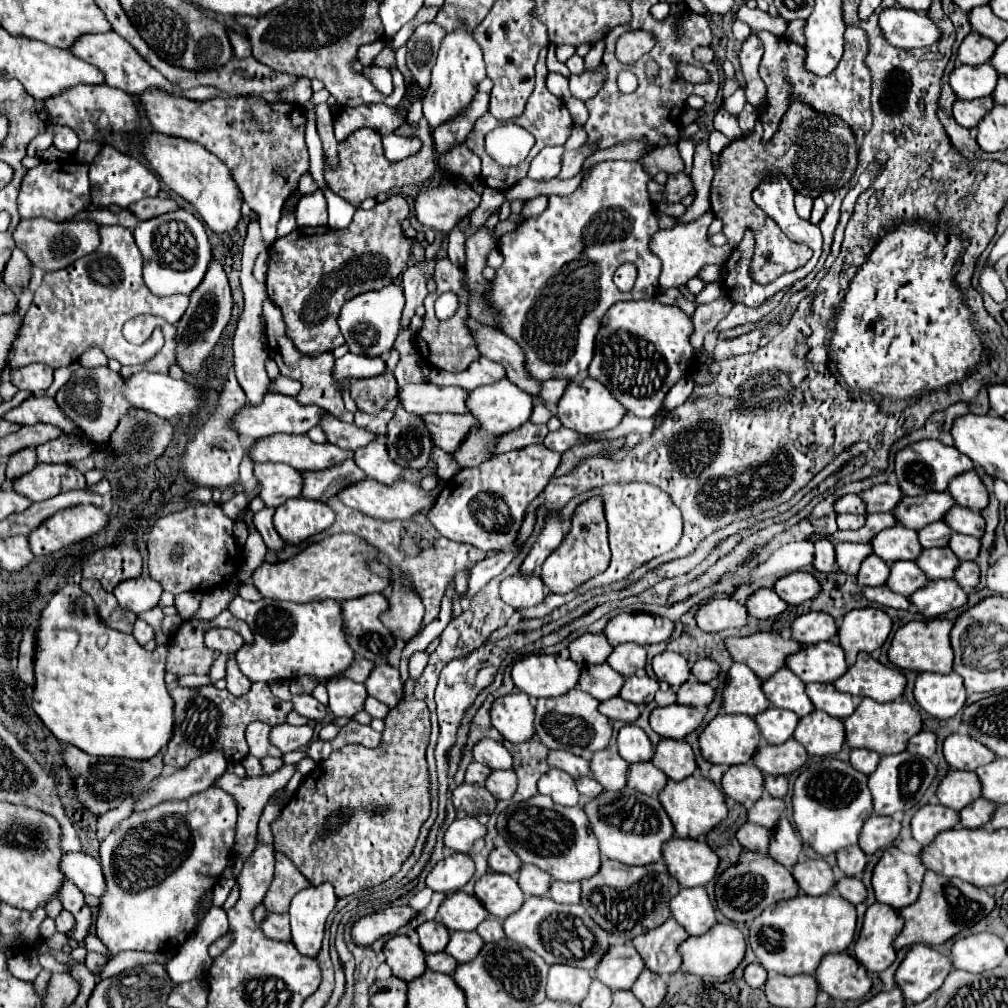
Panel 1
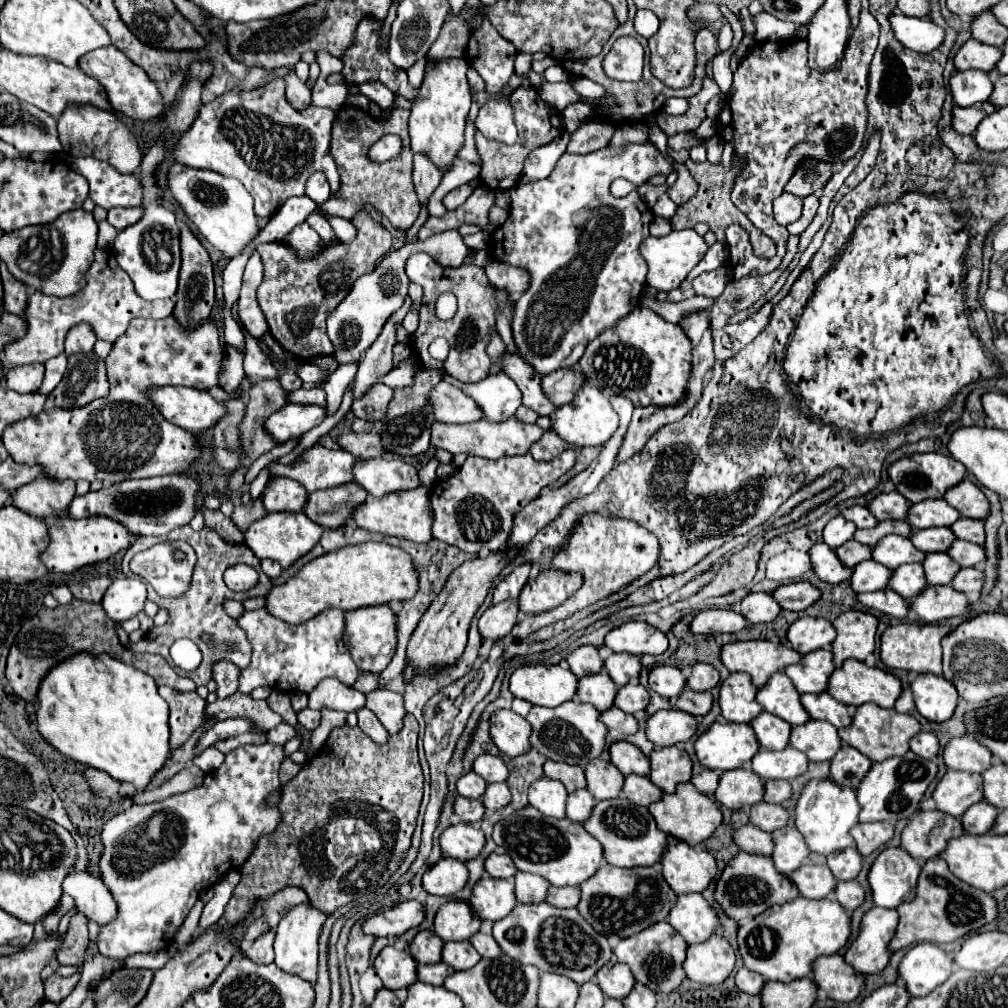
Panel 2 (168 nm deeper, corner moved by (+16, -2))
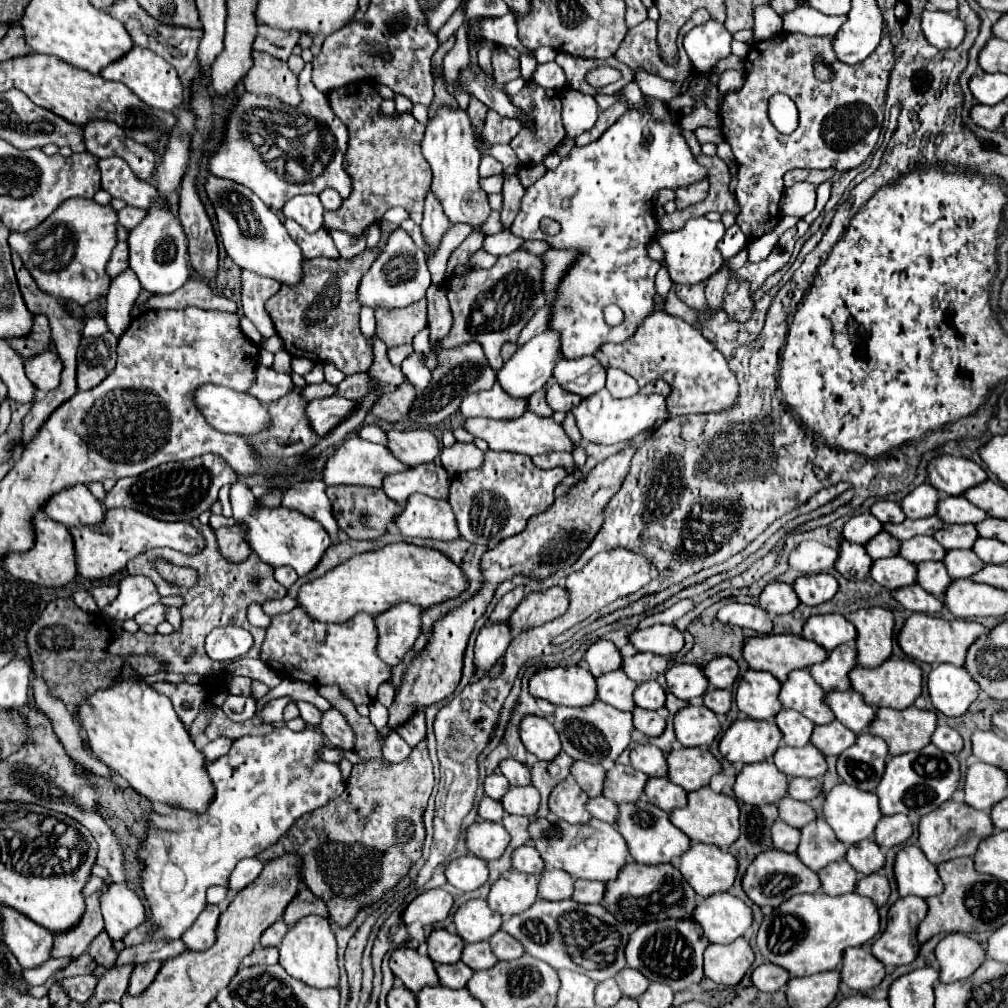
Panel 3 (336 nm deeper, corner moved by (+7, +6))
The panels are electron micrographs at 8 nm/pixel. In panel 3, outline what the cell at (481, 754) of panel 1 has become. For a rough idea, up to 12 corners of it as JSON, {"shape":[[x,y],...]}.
{"shape":[[501,760],[497,770],[511,786],[531,782],[527,766],[513,760]]}

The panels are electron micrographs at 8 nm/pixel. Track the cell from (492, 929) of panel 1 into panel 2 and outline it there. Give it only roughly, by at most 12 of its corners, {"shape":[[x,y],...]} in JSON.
{"shape":[[490,934],[472,936],[482,958],[500,958],[502,950]]}

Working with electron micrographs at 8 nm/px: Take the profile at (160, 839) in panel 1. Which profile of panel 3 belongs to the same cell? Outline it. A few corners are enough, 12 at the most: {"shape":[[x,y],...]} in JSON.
{"shape":[[311,728],[207,764],[205,812],[147,814],[145,922],[181,934],[239,860],[345,790]]}

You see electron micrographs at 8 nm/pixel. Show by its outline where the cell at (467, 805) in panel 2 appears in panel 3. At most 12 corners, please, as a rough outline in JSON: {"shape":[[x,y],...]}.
{"shape":[[483,796],[477,806],[481,820],[501,822],[505,810],[497,800]]}

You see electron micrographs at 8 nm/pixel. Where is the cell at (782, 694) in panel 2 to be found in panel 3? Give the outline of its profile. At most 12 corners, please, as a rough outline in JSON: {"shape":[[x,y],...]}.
{"shape":[[793,670],[781,684],[783,708],[793,708],[813,724],[829,724],[833,712],[809,670]]}

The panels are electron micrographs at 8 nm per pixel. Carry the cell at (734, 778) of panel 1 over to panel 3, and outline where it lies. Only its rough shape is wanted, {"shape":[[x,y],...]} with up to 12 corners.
{"shape":[[745,764],[733,792],[745,804],[787,794],[775,764]]}

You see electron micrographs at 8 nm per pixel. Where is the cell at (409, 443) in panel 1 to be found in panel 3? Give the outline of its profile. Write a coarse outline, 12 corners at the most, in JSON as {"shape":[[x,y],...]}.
{"shape":[[477,342],[439,350],[409,420],[433,428],[461,396],[489,390],[495,370]]}

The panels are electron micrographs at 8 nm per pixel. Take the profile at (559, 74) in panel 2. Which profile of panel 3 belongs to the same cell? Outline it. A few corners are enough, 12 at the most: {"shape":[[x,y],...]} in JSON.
{"shape":[[557,62],[543,64],[533,82],[545,88],[563,90],[565,72]]}

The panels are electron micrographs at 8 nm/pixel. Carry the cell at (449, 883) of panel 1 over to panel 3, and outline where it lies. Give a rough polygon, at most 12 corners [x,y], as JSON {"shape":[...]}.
{"shape":[[467,856],[445,866],[457,890],[471,892],[489,878],[481,858]]}

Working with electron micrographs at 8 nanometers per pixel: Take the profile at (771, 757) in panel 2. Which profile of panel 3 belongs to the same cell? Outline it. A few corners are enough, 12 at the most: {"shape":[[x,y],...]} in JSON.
{"shape":[[781,744],[775,766],[793,776],[821,778],[825,756],[813,744]]}

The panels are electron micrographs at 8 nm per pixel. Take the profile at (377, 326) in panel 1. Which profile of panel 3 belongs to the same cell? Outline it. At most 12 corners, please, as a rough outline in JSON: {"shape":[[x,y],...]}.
{"shape":[[397,228],[361,278],[359,304],[405,308],[425,298],[425,254]]}

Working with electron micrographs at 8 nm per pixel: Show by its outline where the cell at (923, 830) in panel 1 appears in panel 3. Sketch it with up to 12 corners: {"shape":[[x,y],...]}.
{"shape":[[947,800],[919,822],[919,846],[941,864],[973,856],[993,832],[987,812]]}

